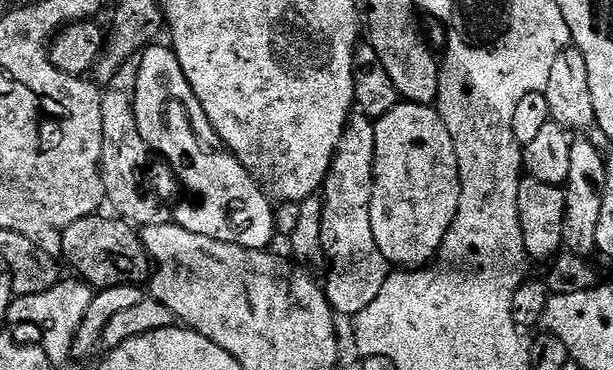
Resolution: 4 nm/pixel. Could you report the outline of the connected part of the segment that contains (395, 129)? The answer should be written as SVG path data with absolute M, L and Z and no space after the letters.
M413 102L397 103L390 112L386 112L386 116L375 119L374 128L374 180L372 181L372 199L370 200L370 228L374 228L374 244L378 244L378 252L382 252L384 259L393 267L419 268L435 259L445 236L448 235L448 229L454 224L456 213L460 207L460 169L458 168L458 156L454 152L454 140L446 128L446 124L440 119L439 109Z

